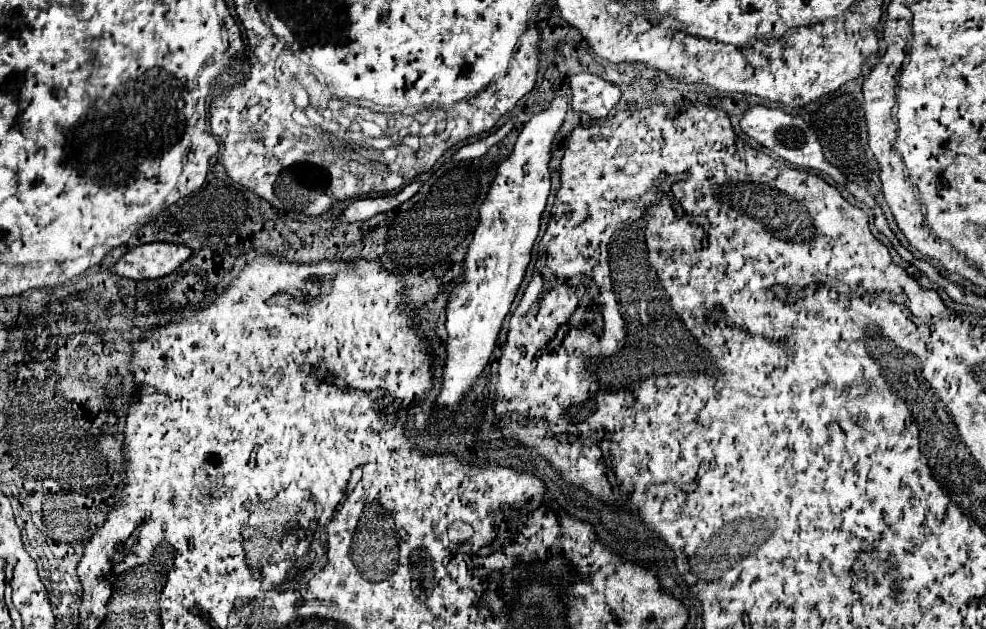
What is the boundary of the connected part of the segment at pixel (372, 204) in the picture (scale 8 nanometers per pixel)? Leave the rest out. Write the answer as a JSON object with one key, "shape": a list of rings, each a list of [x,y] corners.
{"shape":[[[412,182],[403,190],[394,195],[386,195],[386,197],[366,197],[366,199],[358,199],[354,203],[350,203],[344,211],[342,219],[344,222],[352,223],[356,221],[365,221],[370,219],[382,211],[399,207],[402,203],[413,197],[420,188],[419,182]]]}

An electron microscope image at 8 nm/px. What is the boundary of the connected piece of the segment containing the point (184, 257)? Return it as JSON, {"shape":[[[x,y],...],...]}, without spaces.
{"shape":[[[144,243],[128,251],[112,271],[128,279],[156,279],[170,275],[188,261],[192,253],[194,251],[182,243]]]}

